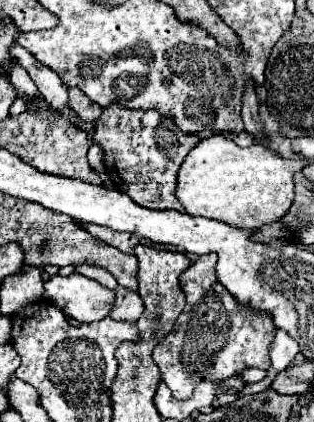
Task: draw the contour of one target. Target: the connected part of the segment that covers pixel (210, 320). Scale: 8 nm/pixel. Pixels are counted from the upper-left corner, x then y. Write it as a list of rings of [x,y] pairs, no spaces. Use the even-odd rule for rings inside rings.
[[[203,255],[179,277],[187,305],[175,325],[175,331],[169,335],[171,343],[179,345],[179,355],[165,355],[161,361],[155,359],[161,369],[161,379],[167,383],[175,399],[187,399],[193,393],[193,387],[203,379],[227,379],[245,367],[261,367],[265,371],[271,367],[269,347],[275,339],[273,321],[233,301],[233,295],[229,295],[213,275],[215,263],[217,255]],[[189,343],[191,355],[185,355]],[[179,357],[181,365],[177,365]]]

